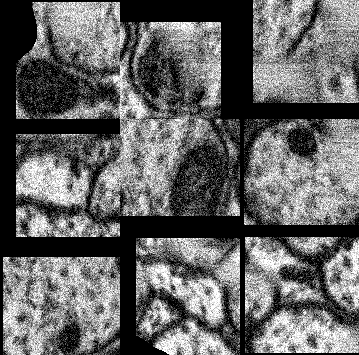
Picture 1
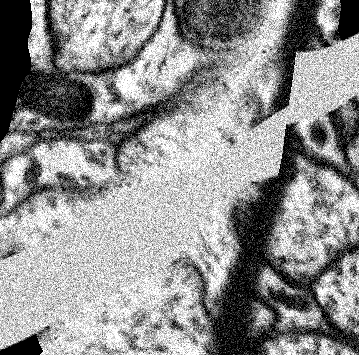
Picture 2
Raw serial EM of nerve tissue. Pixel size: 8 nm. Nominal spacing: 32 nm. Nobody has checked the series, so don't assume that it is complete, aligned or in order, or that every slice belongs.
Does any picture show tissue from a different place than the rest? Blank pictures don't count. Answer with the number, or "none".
none

